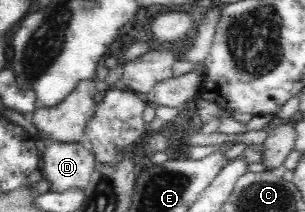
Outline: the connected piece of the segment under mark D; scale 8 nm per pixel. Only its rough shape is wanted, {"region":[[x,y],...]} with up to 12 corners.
{"region":[[43,139],[49,190],[84,190],[97,165],[90,143]]}

